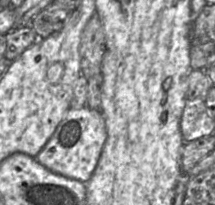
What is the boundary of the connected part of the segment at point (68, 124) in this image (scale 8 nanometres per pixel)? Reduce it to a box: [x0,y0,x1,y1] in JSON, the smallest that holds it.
[35,106,106,184]

